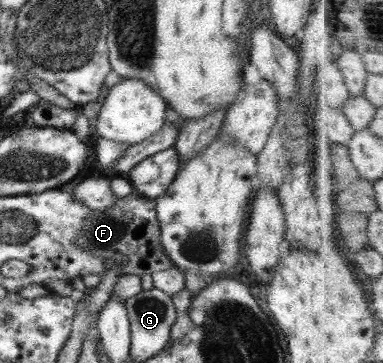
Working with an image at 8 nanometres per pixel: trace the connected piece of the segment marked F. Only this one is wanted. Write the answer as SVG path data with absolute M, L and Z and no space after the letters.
M133 191L116 199L110 209L92 211L88 217L84 217L76 235L76 248L89 249L94 256L100 256L104 272L119 267L122 269L122 275L142 276L174 266L160 245L155 201Z

